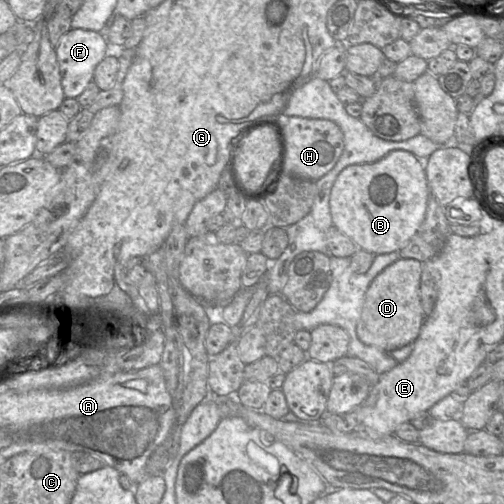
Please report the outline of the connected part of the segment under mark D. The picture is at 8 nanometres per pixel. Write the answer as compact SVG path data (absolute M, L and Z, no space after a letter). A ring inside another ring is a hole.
M399 258L372 280L365 293L364 304L356 326L357 337L362 343L391 353L416 340L424 321L420 300L421 271L420 261Z

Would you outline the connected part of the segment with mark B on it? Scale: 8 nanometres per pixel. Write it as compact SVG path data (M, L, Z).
M398 149L382 159L366 164L352 164L337 176L330 193L329 207L333 226L348 236L358 247L372 254L399 251L422 224L430 190L425 170L411 152Z

